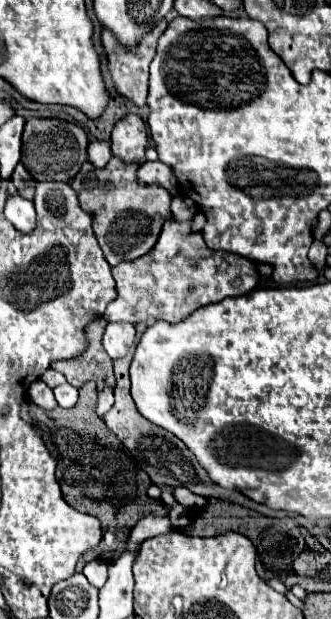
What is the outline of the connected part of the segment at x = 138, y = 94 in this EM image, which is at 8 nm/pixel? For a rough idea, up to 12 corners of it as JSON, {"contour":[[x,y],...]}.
{"contour":[[165,18],[127,54],[103,30],[109,74],[117,92],[135,106],[147,104],[149,64]]}

